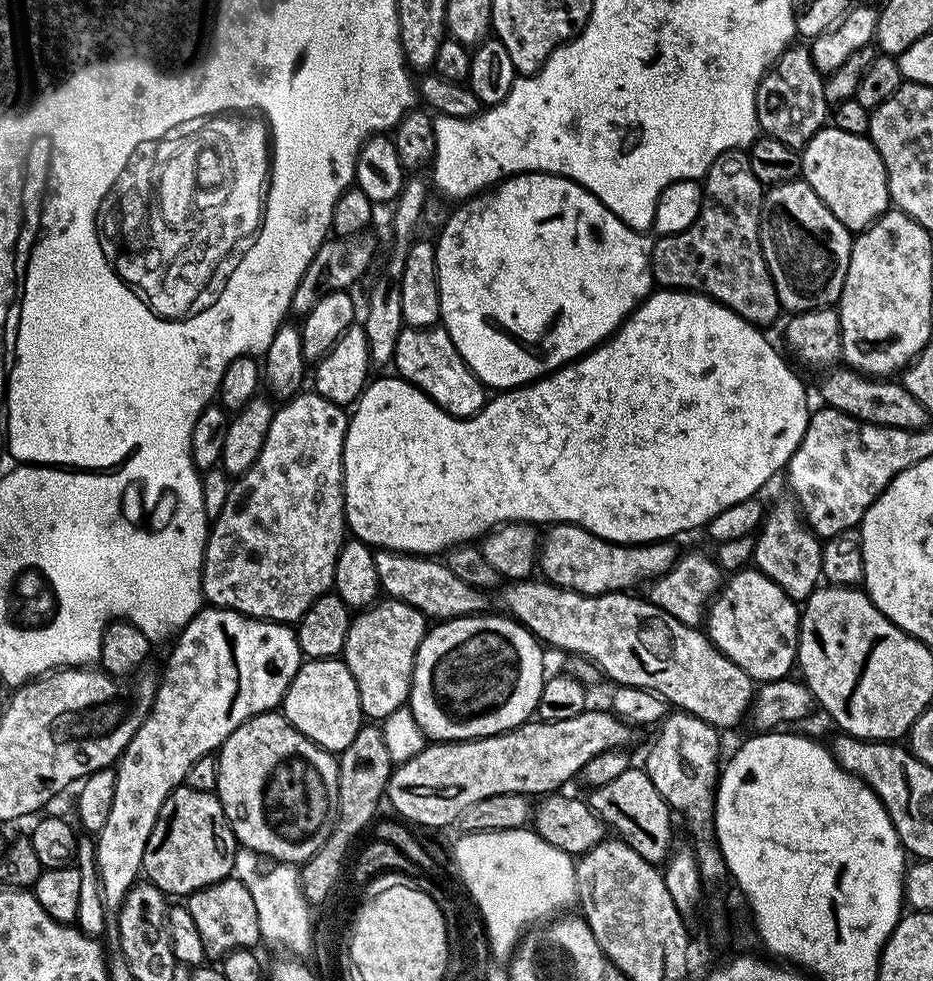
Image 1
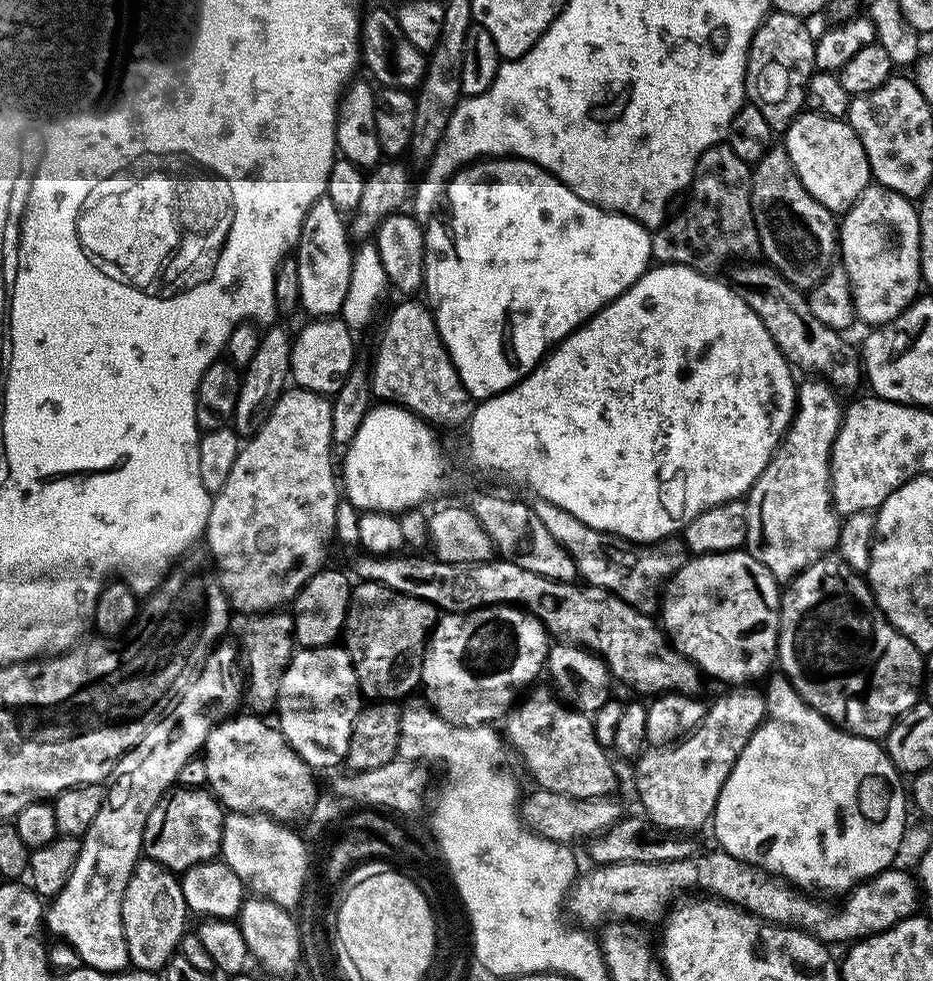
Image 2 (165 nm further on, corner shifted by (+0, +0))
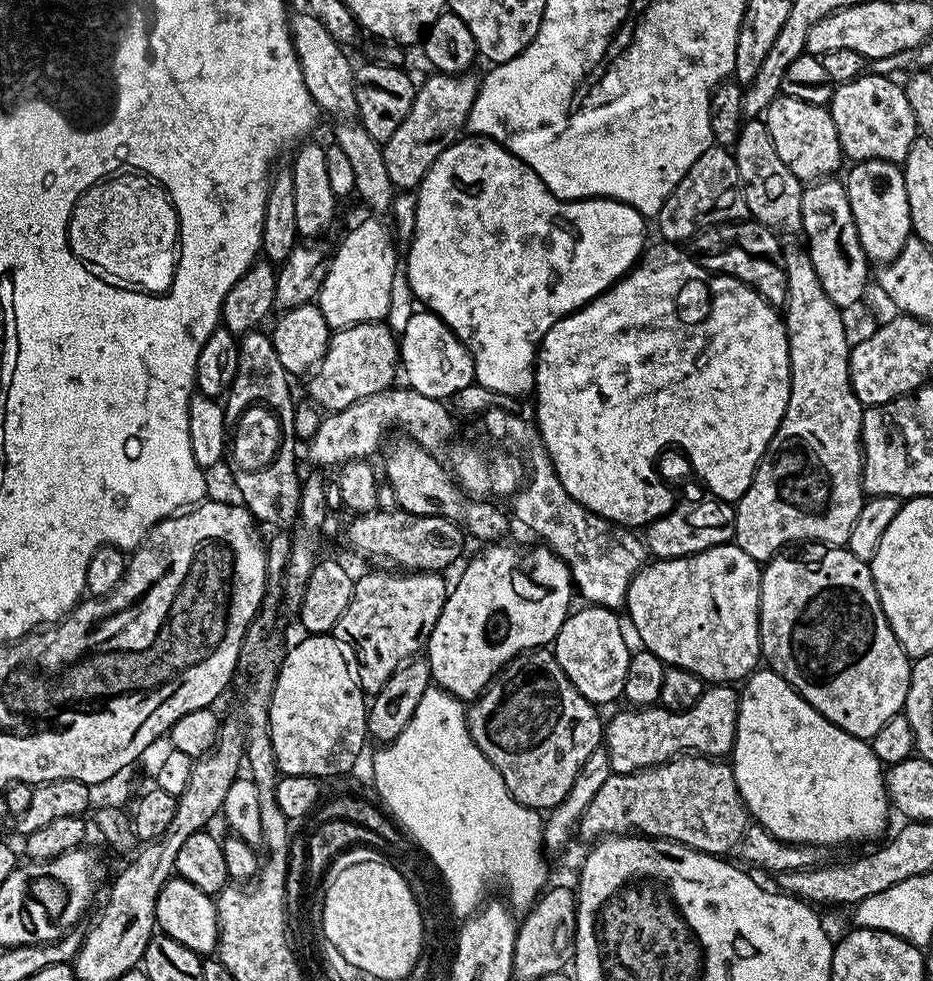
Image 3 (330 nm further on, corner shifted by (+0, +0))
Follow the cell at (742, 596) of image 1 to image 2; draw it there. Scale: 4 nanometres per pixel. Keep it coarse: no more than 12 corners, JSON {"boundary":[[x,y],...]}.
{"boundary":[[747,550],[693,555],[664,635],[705,677],[777,663],[781,585]]}

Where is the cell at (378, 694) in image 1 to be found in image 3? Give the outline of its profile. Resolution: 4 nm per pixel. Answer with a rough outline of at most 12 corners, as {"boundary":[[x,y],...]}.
{"boundary":[[368,572],[334,629],[380,692],[425,651],[445,577]]}

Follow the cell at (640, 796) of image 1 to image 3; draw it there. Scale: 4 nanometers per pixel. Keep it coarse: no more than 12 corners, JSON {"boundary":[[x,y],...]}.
{"boundary":[[555,651],[521,652],[467,705],[522,806],[557,808],[605,725]]}

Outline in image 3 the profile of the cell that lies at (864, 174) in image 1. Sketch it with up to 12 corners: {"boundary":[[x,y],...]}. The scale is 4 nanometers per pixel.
{"boundary":[[783,94],[762,117],[778,158],[802,182],[842,161],[823,104]]}

